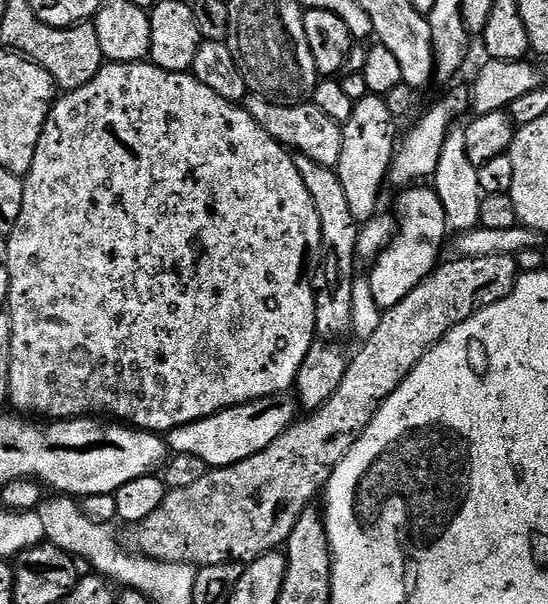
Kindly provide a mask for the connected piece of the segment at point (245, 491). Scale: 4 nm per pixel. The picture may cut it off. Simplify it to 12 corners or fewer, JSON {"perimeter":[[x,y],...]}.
{"perimeter":[[510,254],[444,261],[382,311],[333,396],[269,448],[168,489],[148,558],[279,550],[383,401],[513,292]]}

